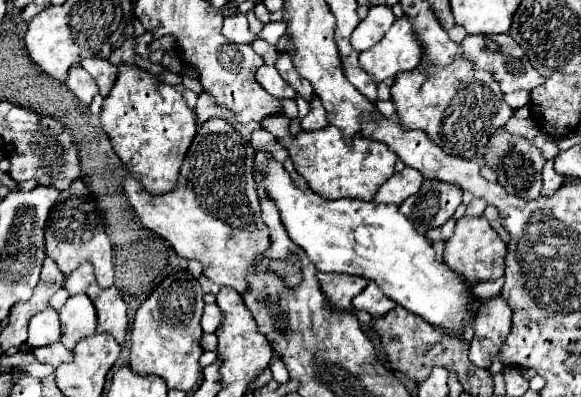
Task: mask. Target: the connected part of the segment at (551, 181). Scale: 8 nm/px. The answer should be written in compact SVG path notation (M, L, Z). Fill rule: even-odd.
M547 161L543 167L543 191L541 191L541 195L553 195L563 185L563 181L565 181L565 177L555 173L553 161Z

